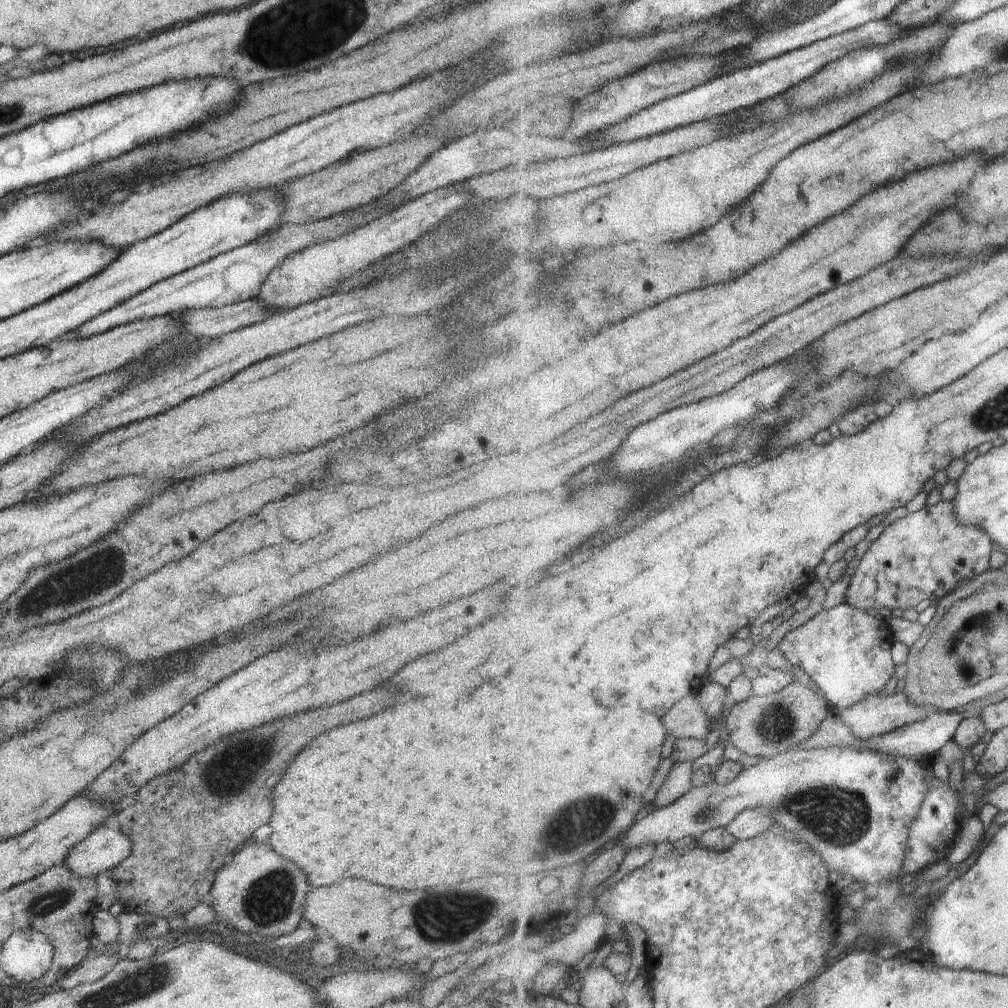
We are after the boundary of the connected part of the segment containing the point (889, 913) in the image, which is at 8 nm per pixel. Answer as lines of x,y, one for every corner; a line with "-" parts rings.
856,742
856,744
848,747
828,747
827,749
821,748
811,748
804,749
802,747
796,747
790,749
788,752
778,753
775,757
770,759
762,759
760,762
749,769
746,770
733,782
728,784
722,784
718,781
714,781
709,785
702,785
701,787
695,786
690,792
687,792
682,798
679,798
672,806
660,807
655,811
646,815
642,820
636,822
636,824
623,836
622,840
625,842
625,846
629,851
634,849
640,849
645,845
649,844
662,844
662,842
672,842
676,844
678,841
688,837
699,838
704,832
712,830
712,828
727,828
736,820
745,810
756,810
758,807
766,807
775,818
775,821
781,825
785,825
787,830
792,830
791,832
800,832
804,836
804,840
808,840
810,844
814,844
822,856
826,856
826,860
832,864
834,870
844,870
846,874
852,874
854,878
862,880
862,882
867,884
866,890
871,894
870,906
866,909
861,909
857,911
857,916
853,921
854,924
858,924
860,930
866,926
866,934
868,938
872,940
877,940
880,938
879,934
883,937
889,938
891,941
898,946
900,952
908,951
910,949
918,949
920,946
920,938
916,933
918,927
921,926
921,919
916,919
916,914
923,916
925,908
922,909
918,906
917,898
912,900
912,898
904,898
903,884
898,882
898,878
903,877
906,874
905,871
905,858
907,855
907,850
909,847
909,840
911,835
911,828
913,827
913,822
917,819
918,813
921,811
925,800
929,797
929,792
936,778
935,767
934,767
934,756
928,757
901,757
892,756
884,754
880,751
875,751
868,749
864,742

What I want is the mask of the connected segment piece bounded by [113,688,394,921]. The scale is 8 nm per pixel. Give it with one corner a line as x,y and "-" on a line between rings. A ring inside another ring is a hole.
378,688
376,692
366,691
331,707
312,709
261,727
234,733
193,754
180,768
147,782
136,793
136,802
117,813
120,830
132,843
130,856
113,869
113,880
116,882
117,894
120,895
119,900
124,910
169,921
174,916
185,915
190,909
204,902
217,873
214,872
214,865
217,868
221,861
224,864
229,862
230,854
235,848
248,842
260,826
269,823
270,815
273,814
271,798
274,785
286,770
286,764
296,756
296,752
310,744
313,738
336,726
374,716
374,712
378,714
388,706
392,696
394,694
388,688
-
211,859
215,860
212,870

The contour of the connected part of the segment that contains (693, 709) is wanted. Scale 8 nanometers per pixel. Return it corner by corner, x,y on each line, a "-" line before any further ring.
698,693
687,696
666,716
666,728
677,739
705,739
713,727
714,721
699,703

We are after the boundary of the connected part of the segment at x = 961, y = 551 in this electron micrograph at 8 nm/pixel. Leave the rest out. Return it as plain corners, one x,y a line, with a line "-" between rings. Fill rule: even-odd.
942,500
934,506
926,506
915,513
894,521
872,543
863,561
858,576
852,578
845,602
866,611
872,608
904,610
916,608
924,600
938,604
951,591
957,590
962,582
973,579
990,570
993,537
982,527
967,525
957,517
955,501

